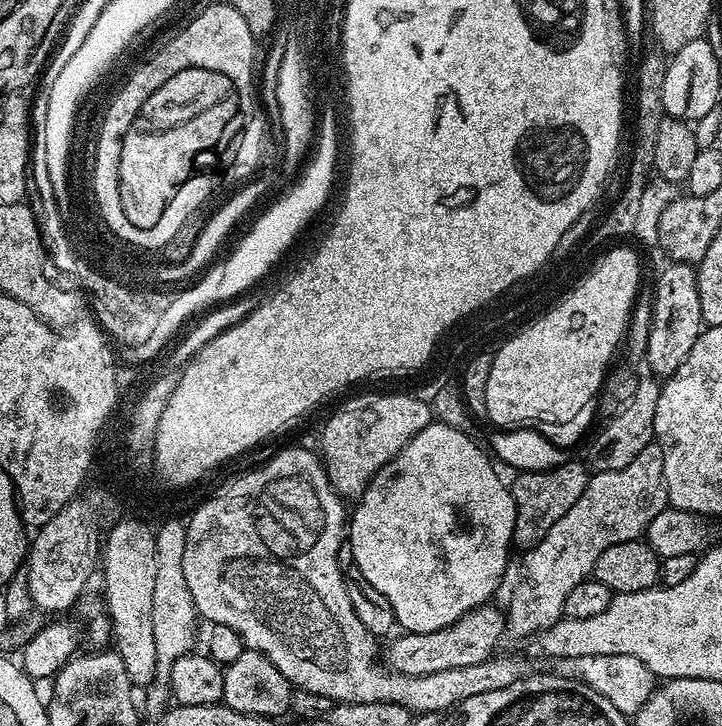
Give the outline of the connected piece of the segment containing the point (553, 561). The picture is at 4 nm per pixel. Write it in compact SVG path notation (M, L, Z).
M650 443L630 466L622 466L622 470L597 472L589 475L586 490L582 490L582 498L550 526L550 534L542 538L525 556L524 565L520 568L520 581L512 592L512 601L506 607L506 636L510 641L527 641L547 628L554 626L564 616L564 603L570 595L570 590L578 586L578 582L589 579L592 575L594 562L598 562L598 554L610 546L618 546L618 542L639 540L645 535L650 522L664 508L669 507L668 491L664 485L662 470L662 450L656 443Z

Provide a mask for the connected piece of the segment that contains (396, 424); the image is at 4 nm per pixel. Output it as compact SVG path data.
M368 392L361 400L352 400L349 404L344 404L328 421L324 424L324 433L320 436L319 455L328 474L328 481L332 483L332 488L338 495L348 502L359 500L360 495L368 488L368 483L393 458L405 448L416 435L433 423L433 405L426 401L420 401L415 394L408 396L404 392Z

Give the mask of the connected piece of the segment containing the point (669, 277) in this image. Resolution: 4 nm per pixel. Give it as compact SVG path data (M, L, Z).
M665 263L660 277L655 277L652 321L649 324L648 344L642 353L648 359L648 368L653 377L672 376L686 362L694 342L702 331L702 310L696 289L696 268L690 264Z

